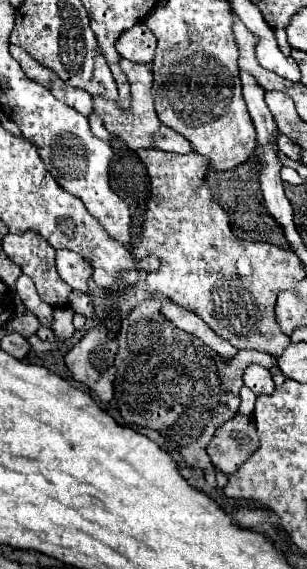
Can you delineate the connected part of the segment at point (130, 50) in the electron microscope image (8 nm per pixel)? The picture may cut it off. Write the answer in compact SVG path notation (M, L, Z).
M137 23L131 31L125 31L117 41L117 51L123 53L125 59L137 63L151 63L155 53L155 35L147 25Z

